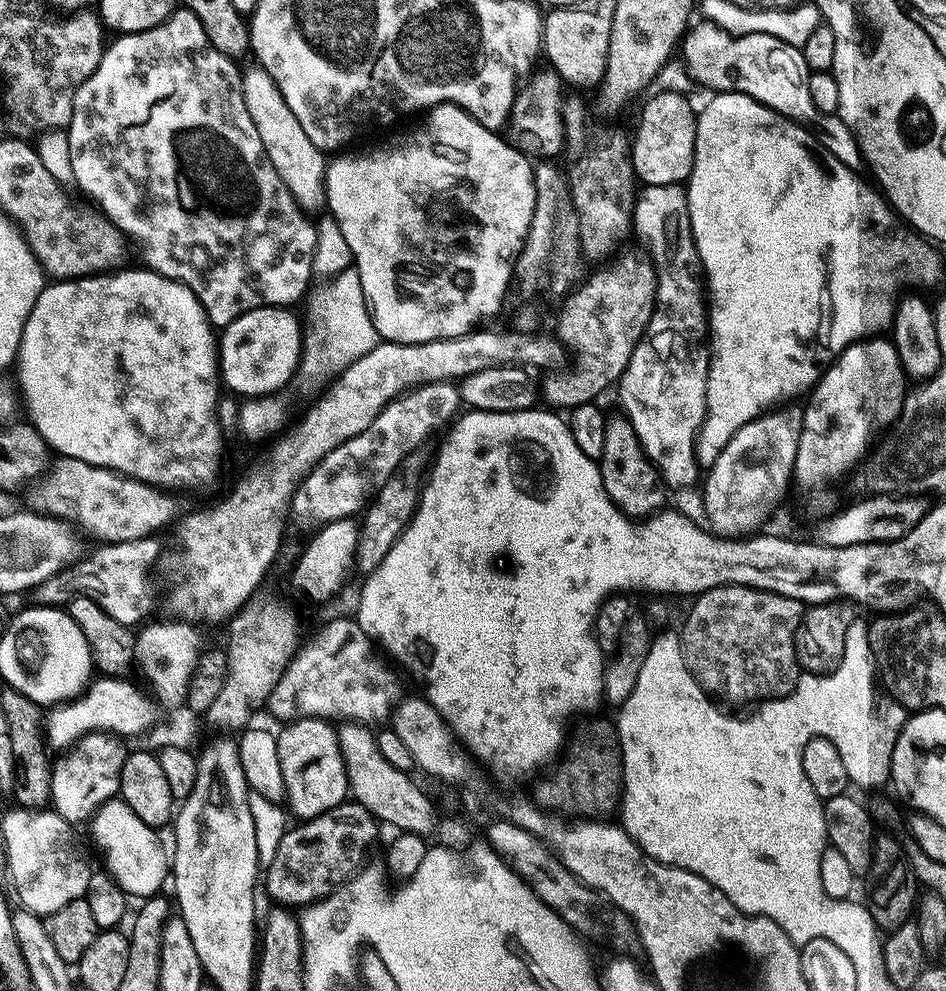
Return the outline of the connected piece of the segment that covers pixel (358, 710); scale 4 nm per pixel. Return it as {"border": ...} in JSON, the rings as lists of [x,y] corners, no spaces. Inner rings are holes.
{"border":[[[332,619],[336,620],[330,621],[317,634],[316,641],[304,653],[301,651],[282,678],[278,678],[278,686],[274,686],[267,702],[267,711],[272,711],[273,718],[279,722],[341,716],[341,721],[361,726],[373,726],[383,720],[385,723],[402,699],[401,673],[383,655],[376,656],[377,645],[355,619]]]}

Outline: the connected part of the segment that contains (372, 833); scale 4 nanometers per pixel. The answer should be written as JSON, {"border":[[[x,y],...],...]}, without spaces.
{"border":[[[345,802],[334,806],[334,810],[326,810],[313,820],[306,820],[289,827],[285,836],[278,844],[277,853],[274,860],[268,865],[262,876],[262,884],[268,887],[268,892],[273,896],[275,903],[280,906],[307,906],[319,901],[329,899],[341,888],[349,883],[361,871],[364,859],[368,856],[368,851],[372,848],[372,843],[376,840],[376,828],[378,821],[362,805],[355,802]]]}

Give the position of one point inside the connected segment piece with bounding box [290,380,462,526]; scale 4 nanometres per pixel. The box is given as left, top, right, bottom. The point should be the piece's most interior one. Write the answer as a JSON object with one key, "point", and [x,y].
{"point":[344,481]}

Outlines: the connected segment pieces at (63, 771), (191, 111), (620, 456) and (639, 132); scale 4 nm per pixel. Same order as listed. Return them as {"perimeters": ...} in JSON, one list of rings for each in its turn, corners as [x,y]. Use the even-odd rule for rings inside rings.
{"perimeters":[[[[90,732],[82,739],[71,745],[70,751],[62,760],[54,764],[52,768],[52,794],[50,797],[51,807],[62,819],[69,824],[79,825],[79,820],[87,821],[95,816],[96,811],[108,800],[113,799],[120,791],[120,771],[124,765],[126,755],[125,741],[115,734],[106,732]]],[[[183,6],[177,7],[167,20],[150,30],[120,34],[115,39],[113,44],[111,41],[105,47],[94,74],[90,74],[90,78],[86,78],[86,82],[82,82],[82,86],[78,86],[74,94],[74,110],[66,133],[69,138],[75,187],[80,187],[97,204],[95,207],[102,213],[103,218],[112,224],[122,237],[129,241],[132,239],[140,247],[140,256],[144,259],[141,261],[147,267],[186,285],[196,295],[213,329],[224,329],[227,324],[234,322],[234,318],[242,318],[242,314],[250,310],[295,305],[295,300],[304,292],[304,283],[313,275],[316,224],[307,220],[309,217],[306,212],[268,161],[254,121],[243,101],[243,78],[241,69],[236,69],[237,61],[212,45],[210,38],[206,38],[206,30],[200,19]]],[[[619,419],[608,420],[606,446],[602,446],[602,454],[598,461],[604,489],[625,516],[649,518],[665,507],[664,492],[666,493],[666,488],[661,481],[660,473],[648,461],[648,456],[645,455],[638,441],[634,439],[632,427],[629,426],[627,419]]],[[[660,92],[644,104],[636,124],[636,140],[630,144],[635,179],[644,186],[683,185],[694,166],[696,118],[698,112],[680,92]]]]}

